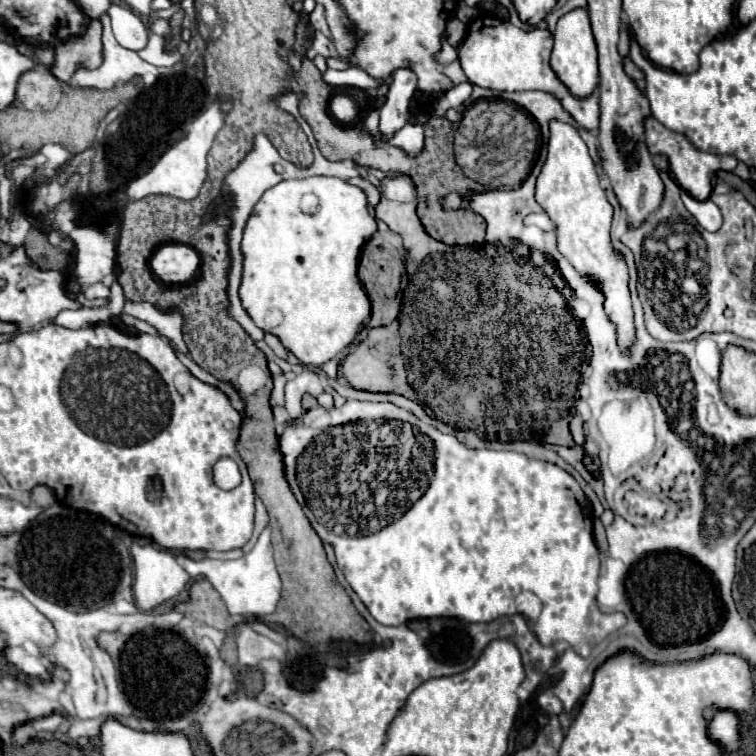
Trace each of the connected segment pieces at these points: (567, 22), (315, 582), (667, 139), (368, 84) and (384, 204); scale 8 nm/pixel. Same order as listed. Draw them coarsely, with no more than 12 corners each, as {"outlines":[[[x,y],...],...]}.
{"outlines":[[[587,11],[557,21],[553,71],[575,97],[597,89]],[[269,395],[245,399],[237,451],[271,519],[283,581],[271,621],[327,651],[369,643],[285,479]],[[645,117],[651,155],[665,155],[687,193],[705,201],[733,155],[697,151],[687,137]],[[357,67],[327,69],[323,81],[331,87],[371,89],[381,85]],[[381,197],[375,217],[401,239],[429,239],[415,205]]]}

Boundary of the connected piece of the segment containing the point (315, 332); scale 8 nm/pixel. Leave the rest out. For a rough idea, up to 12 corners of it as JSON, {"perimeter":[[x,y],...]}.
{"perimeter":[[339,177],[287,179],[247,221],[239,295],[303,365],[371,315],[377,223]]}

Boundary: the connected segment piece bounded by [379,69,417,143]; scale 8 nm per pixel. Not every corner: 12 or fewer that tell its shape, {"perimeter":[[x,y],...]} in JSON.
{"perimeter":[[399,69],[379,109],[379,139],[407,125],[417,75]]}

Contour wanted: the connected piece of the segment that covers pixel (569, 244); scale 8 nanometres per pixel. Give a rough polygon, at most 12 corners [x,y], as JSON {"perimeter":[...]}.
{"perimeter":[[549,121],[535,199],[559,253],[599,279],[619,345],[635,339],[613,207],[579,131]]}

